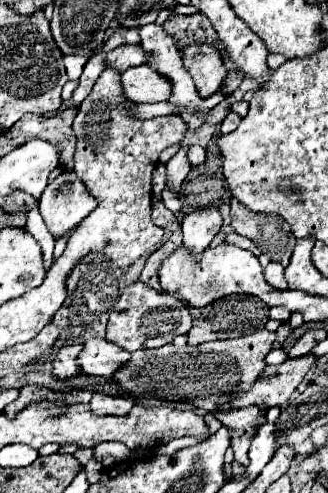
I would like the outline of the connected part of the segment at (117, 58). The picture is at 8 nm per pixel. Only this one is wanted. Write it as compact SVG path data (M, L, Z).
M123 45L123 47L117 47L117 49L109 51L105 55L105 63L107 63L109 69L115 69L115 71L123 73L129 67L147 63L147 55L143 53L141 45Z

